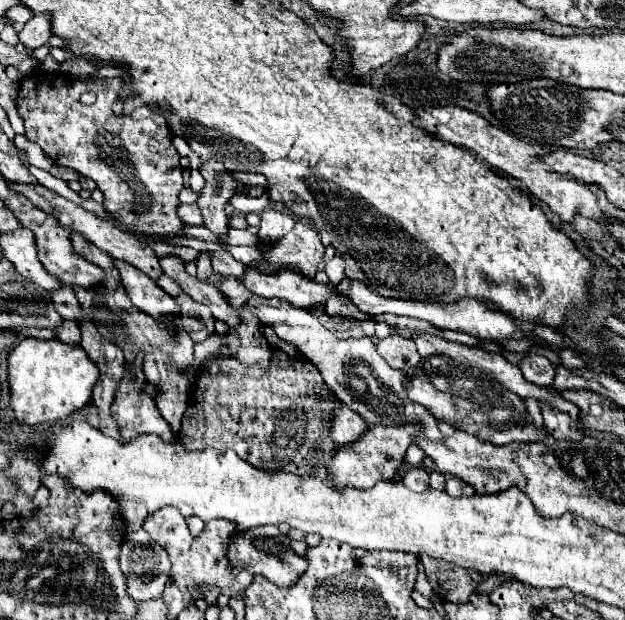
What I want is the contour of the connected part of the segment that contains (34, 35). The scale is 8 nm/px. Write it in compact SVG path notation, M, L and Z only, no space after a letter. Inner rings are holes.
M32 16L18 36L20 36L20 44L30 50L46 44L48 38L52 36L48 32L48 16Z

